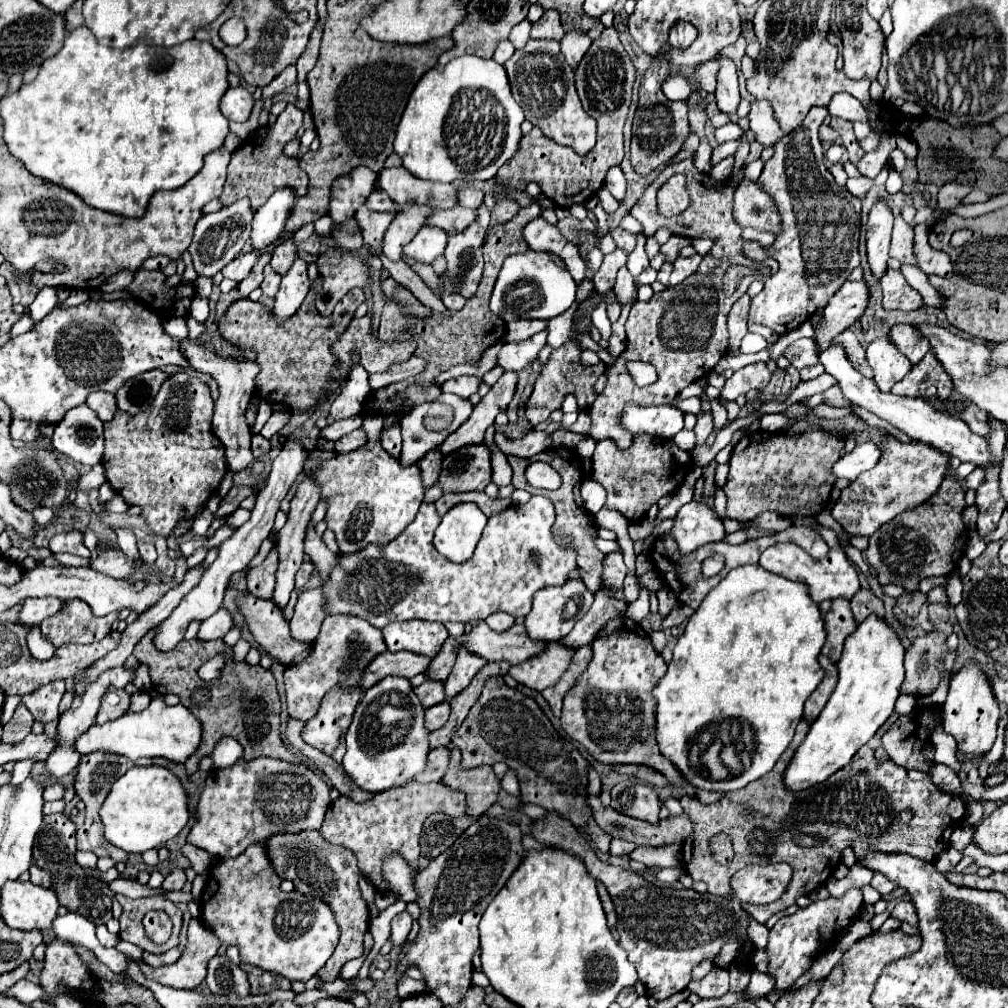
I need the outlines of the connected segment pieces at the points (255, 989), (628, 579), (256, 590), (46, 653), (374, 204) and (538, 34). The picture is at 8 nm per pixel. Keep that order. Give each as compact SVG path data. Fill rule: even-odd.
M241 962L239 966L249 976L251 994L269 994L275 988L281 988L281 990L289 990L291 988L291 982L285 980L283 976L277 976L275 972L265 972L265 970L253 968L253 966L245 964L245 962Z
M627 575L625 577L623 583L623 591L626 599L629 602L633 602L638 598L640 592L640 586L637 583L635 576Z
M277 548L269 552L261 566L255 566L247 572L247 590L257 598L271 598L275 590L275 572L279 564Z
M33 626L33 630L27 634L27 646L31 648L31 654L39 660L49 660L57 650L39 630L39 626Z
M373 190L373 192L369 194L369 198L365 200L365 206L379 212L397 212L396 204L383 190Z
M547 10L541 20L537 20L531 28L531 38L547 38L547 40L561 40L565 36L565 30L559 22L559 14L553 10Z

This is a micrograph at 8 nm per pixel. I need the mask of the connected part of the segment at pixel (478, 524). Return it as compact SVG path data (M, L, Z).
M457 504L443 516L433 544L447 560L465 562L473 556L485 524L487 516L477 504Z

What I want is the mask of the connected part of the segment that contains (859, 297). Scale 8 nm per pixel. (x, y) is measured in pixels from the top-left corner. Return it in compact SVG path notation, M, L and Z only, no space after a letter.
M847 280L837 296L833 296L833 300L829 300L829 304L825 306L825 332L821 332L821 336L817 336L817 344L819 350L825 348L825 340L829 340L829 336L837 336L843 330L847 330L853 322L857 322L871 300L871 292L865 280Z

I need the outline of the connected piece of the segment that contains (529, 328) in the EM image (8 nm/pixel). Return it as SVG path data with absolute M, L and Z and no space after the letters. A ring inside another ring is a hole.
M515 320L507 324L507 334L505 334L505 342L519 342L519 340L527 340L529 336L541 332L547 328L547 322L543 320Z

